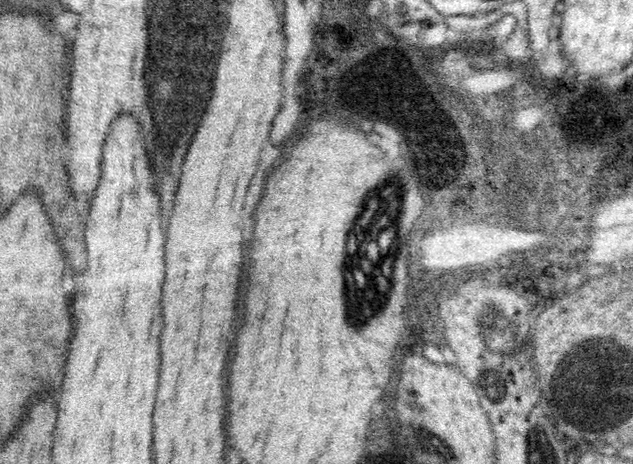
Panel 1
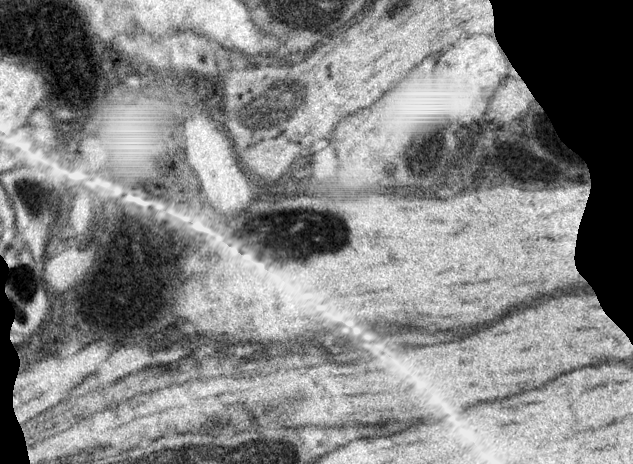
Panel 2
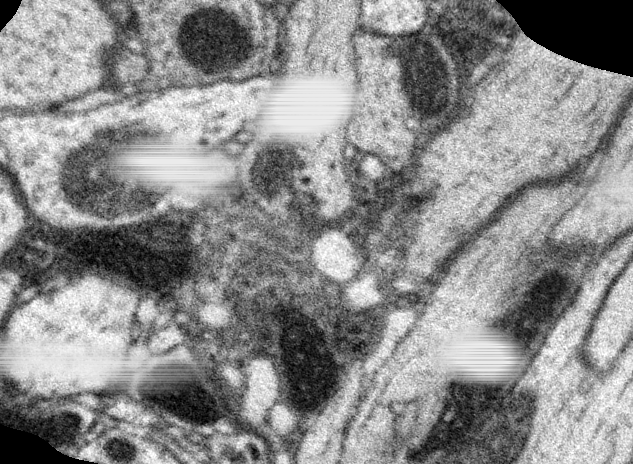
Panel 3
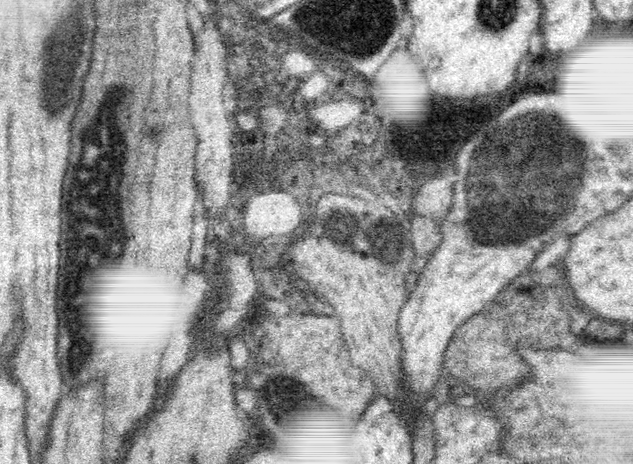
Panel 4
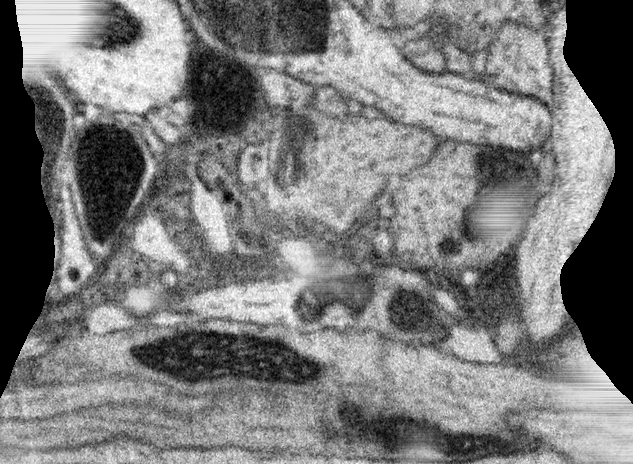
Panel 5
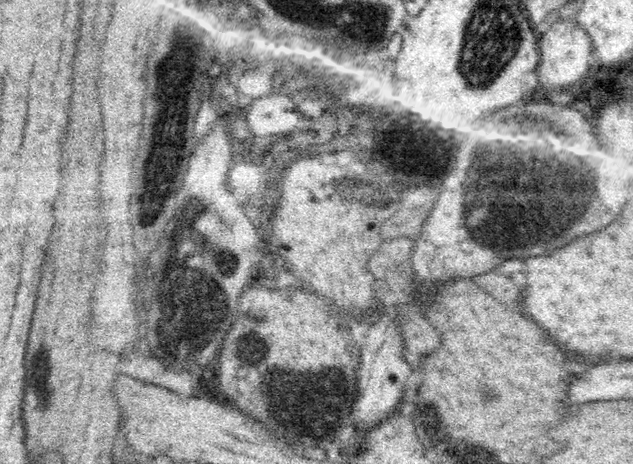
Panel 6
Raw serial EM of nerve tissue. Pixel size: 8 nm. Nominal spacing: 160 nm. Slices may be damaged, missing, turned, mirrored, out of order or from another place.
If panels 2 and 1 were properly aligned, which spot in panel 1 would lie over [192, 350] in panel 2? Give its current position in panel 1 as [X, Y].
[290, 156]

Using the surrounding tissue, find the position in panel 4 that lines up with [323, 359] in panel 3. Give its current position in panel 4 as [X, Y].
[254, 115]

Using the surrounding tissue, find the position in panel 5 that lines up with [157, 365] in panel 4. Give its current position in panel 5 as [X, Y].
[445, 349]

